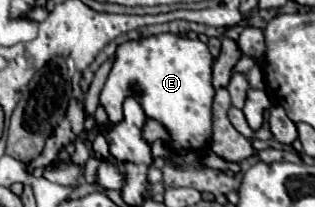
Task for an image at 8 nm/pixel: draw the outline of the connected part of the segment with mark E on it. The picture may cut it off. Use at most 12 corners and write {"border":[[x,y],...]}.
{"border":[[157,34],[117,48],[109,120],[135,96],[173,152],[213,136],[207,44]]}

